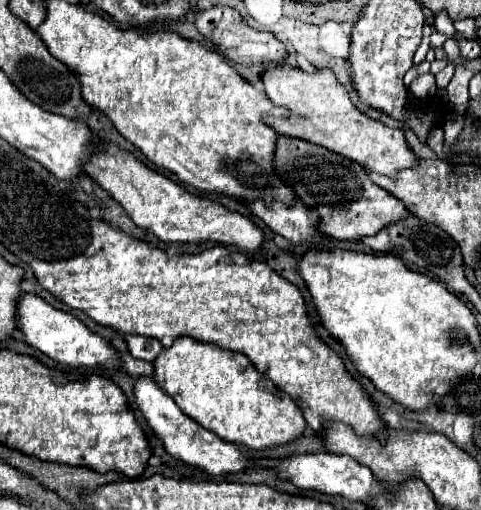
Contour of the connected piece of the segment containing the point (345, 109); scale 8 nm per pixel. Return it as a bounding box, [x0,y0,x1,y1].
[263,65,419,177]

